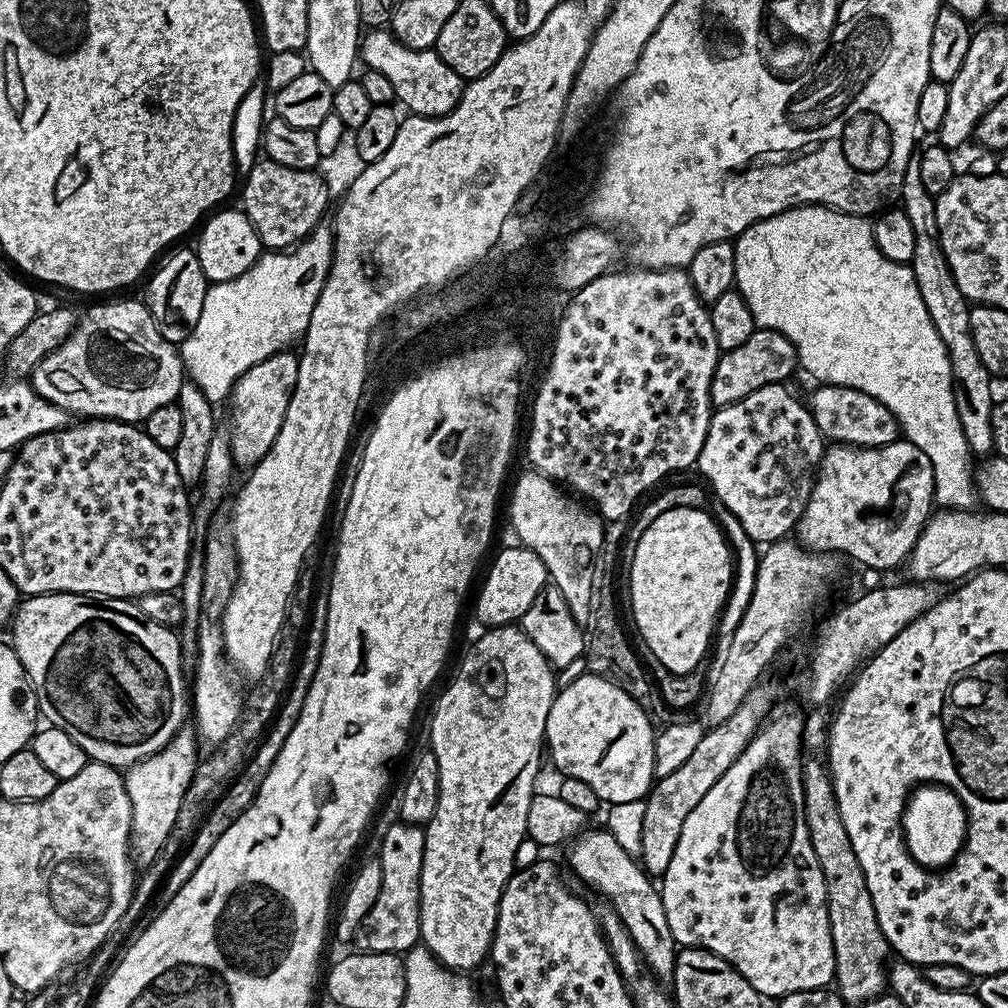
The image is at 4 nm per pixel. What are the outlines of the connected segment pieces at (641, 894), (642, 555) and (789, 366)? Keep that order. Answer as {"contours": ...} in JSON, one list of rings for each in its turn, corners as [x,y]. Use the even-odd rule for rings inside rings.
{"contours":[[[[584,830],[571,841],[570,848],[572,853],[568,860],[572,863],[573,870],[594,891],[601,892],[618,918],[622,918],[622,926],[630,930],[630,938],[634,938],[634,946],[638,946],[647,971],[661,981],[671,981],[672,973],[676,971],[678,945],[670,934],[670,922],[666,922],[666,910],[662,906],[660,890],[653,877],[644,871],[637,857],[626,854],[626,850],[618,846],[618,838],[614,838],[614,834],[607,830]]],[[[703,507],[694,508],[675,508],[674,510],[666,510],[666,514],[662,514],[659,518],[654,518],[654,522],[650,522],[650,526],[646,526],[646,534],[642,534],[642,538],[638,538],[638,546],[634,550],[634,558],[628,569],[626,583],[628,583],[628,592],[632,595],[632,620],[636,623],[639,639],[646,642],[646,646],[650,646],[650,650],[654,650],[654,655],[662,662],[662,666],[674,670],[676,676],[686,676],[697,671],[696,668],[704,660],[704,655],[708,652],[708,643],[712,640],[712,627],[716,624],[716,615],[720,612],[720,607],[724,604],[724,599],[728,596],[728,587],[732,584],[732,556],[728,553],[728,544],[720,537],[720,528],[704,513]]],[[[757,328],[750,338],[746,338],[746,342],[742,342],[742,346],[734,346],[734,350],[720,353],[720,361],[712,379],[712,399],[721,405],[732,404],[746,398],[746,394],[754,394],[754,390],[762,386],[787,381],[787,376],[797,371],[797,368],[796,351],[792,343],[773,328]]]]}

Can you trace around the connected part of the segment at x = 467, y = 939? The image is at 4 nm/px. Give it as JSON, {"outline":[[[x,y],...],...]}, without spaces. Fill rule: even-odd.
{"outline":[[[492,626],[487,629],[485,636],[476,640],[476,645],[464,656],[452,685],[440,696],[436,709],[432,712],[432,729],[428,736],[432,739],[430,751],[438,762],[438,806],[432,819],[424,828],[424,853],[422,854],[422,874],[420,875],[420,940],[423,947],[428,948],[440,963],[461,974],[471,973],[471,968],[476,968],[480,963],[489,959],[492,950],[492,939],[496,933],[498,922],[498,908],[502,902],[502,892],[506,882],[512,877],[518,867],[520,843],[528,835],[527,814],[530,811],[531,798],[537,791],[536,775],[540,772],[540,755],[545,755],[546,718],[550,714],[550,706],[554,702],[558,691],[558,676],[542,650],[534,644],[531,638],[519,626]]]}

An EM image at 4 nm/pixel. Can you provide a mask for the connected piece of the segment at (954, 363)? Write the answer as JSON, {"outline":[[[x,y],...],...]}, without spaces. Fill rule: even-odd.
{"outline":[[[916,158],[906,166],[906,174],[902,178],[898,193],[898,204],[904,209],[906,218],[910,218],[910,226],[914,229],[914,254],[910,263],[918,294],[922,294],[926,314],[930,314],[930,322],[934,322],[934,330],[938,330],[938,338],[942,338],[950,358],[952,393],[958,410],[958,422],[962,422],[962,434],[966,434],[969,453],[980,458],[987,457],[994,449],[994,430],[990,430],[994,377],[986,370],[986,366],[982,366],[982,358],[978,358],[978,349],[974,347],[970,326],[970,301],[964,297],[962,290],[958,290],[958,282],[954,282],[950,262],[946,262],[946,254],[938,238],[936,197],[926,190]]]}

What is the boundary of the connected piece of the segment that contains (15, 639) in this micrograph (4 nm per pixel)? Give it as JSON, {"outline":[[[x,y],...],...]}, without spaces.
{"outline":[[[51,592],[45,596],[30,596],[21,599],[16,605],[16,614],[10,621],[13,636],[10,639],[10,646],[16,651],[16,656],[22,662],[24,673],[28,676],[28,681],[32,683],[33,690],[36,691],[36,707],[39,715],[44,716],[49,725],[58,730],[66,730],[78,746],[87,754],[89,761],[98,764],[108,764],[112,768],[127,770],[139,760],[144,760],[150,755],[162,750],[182,725],[186,716],[186,669],[183,666],[180,655],[180,637],[173,629],[165,624],[154,622],[154,618],[146,618],[142,614],[139,603],[131,599],[119,600],[109,596],[83,596],[73,592]]]}

